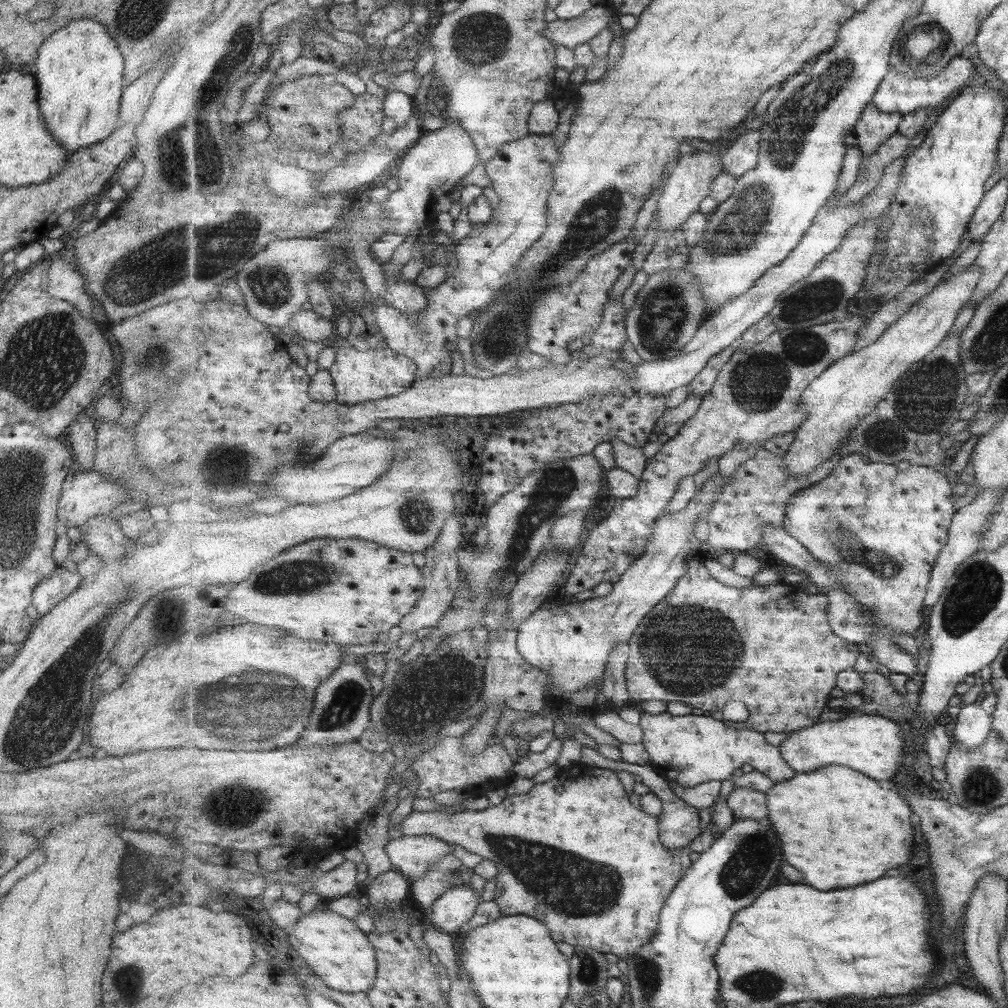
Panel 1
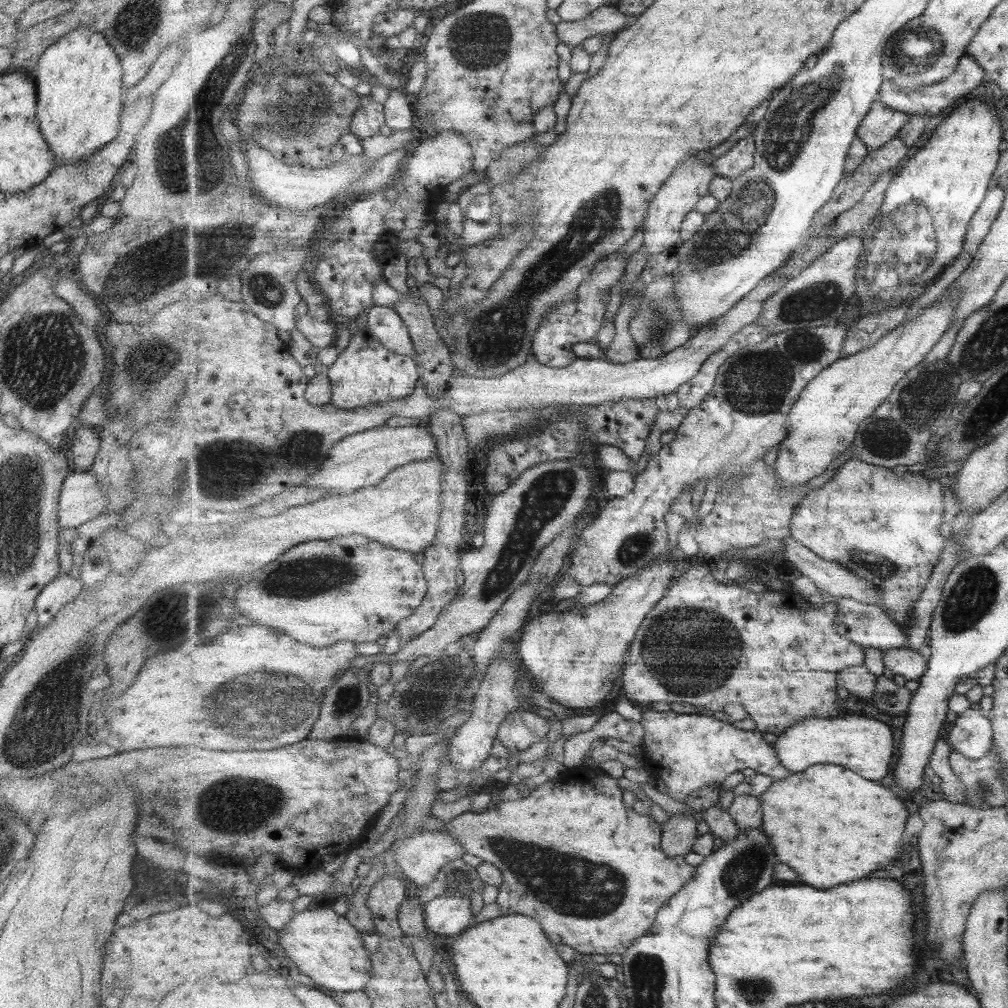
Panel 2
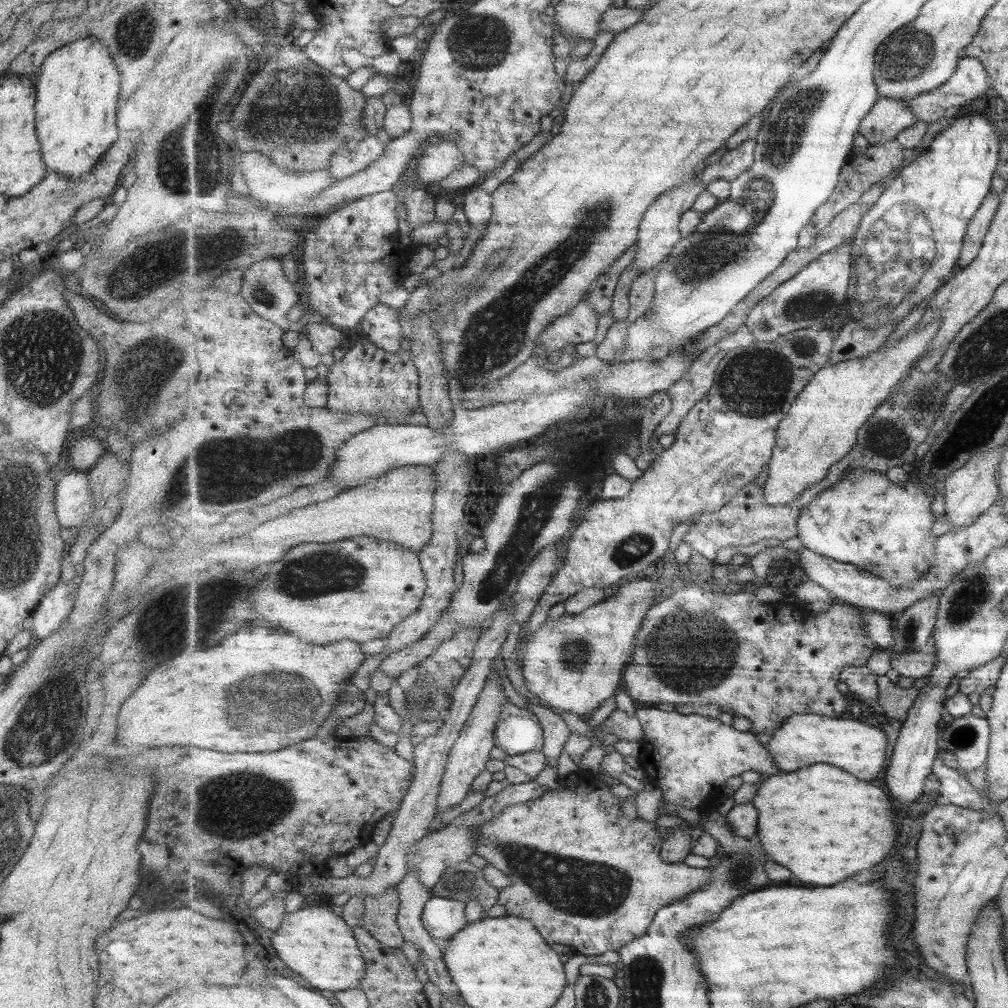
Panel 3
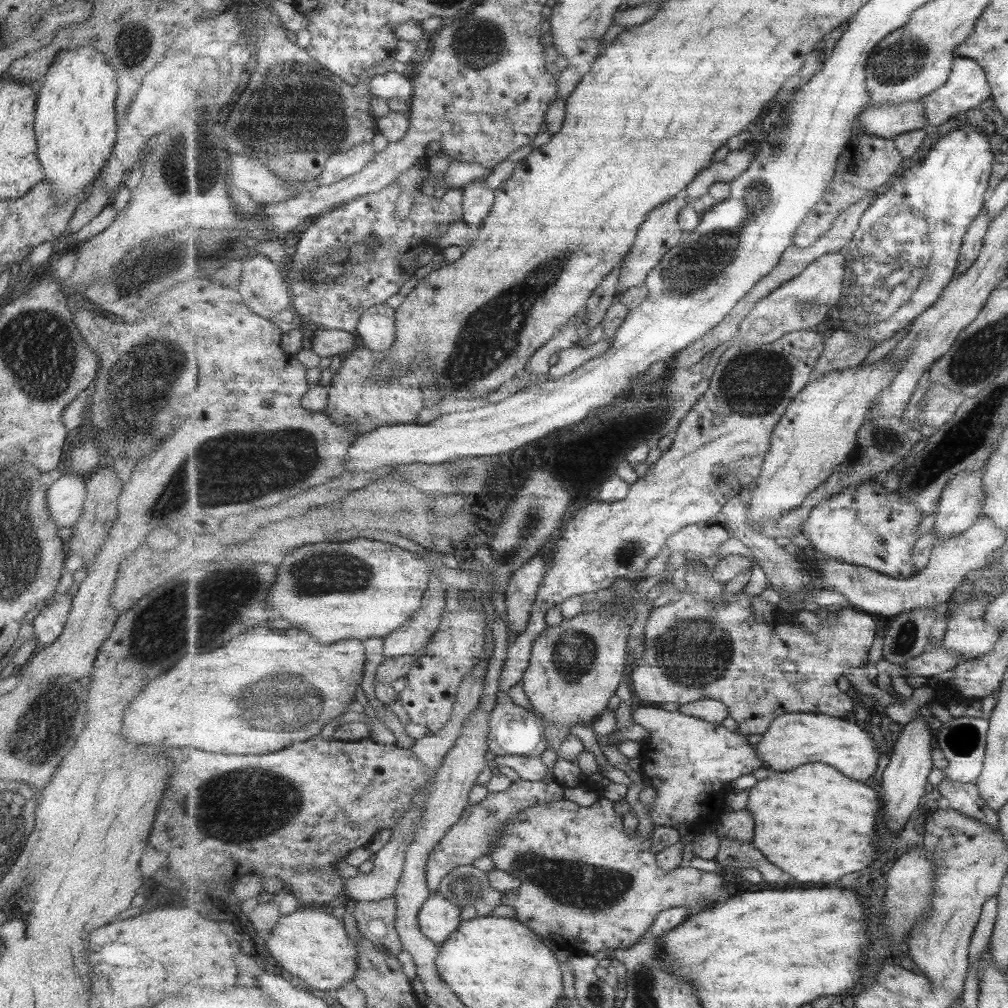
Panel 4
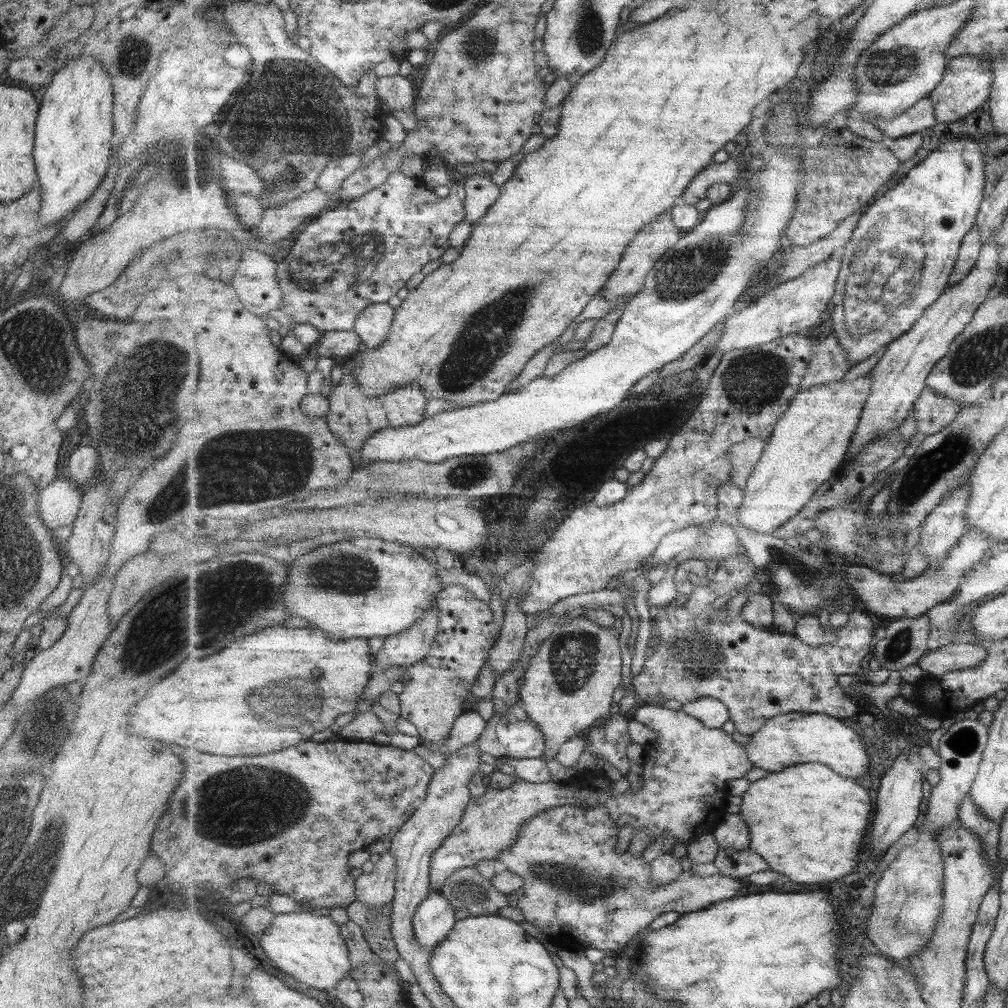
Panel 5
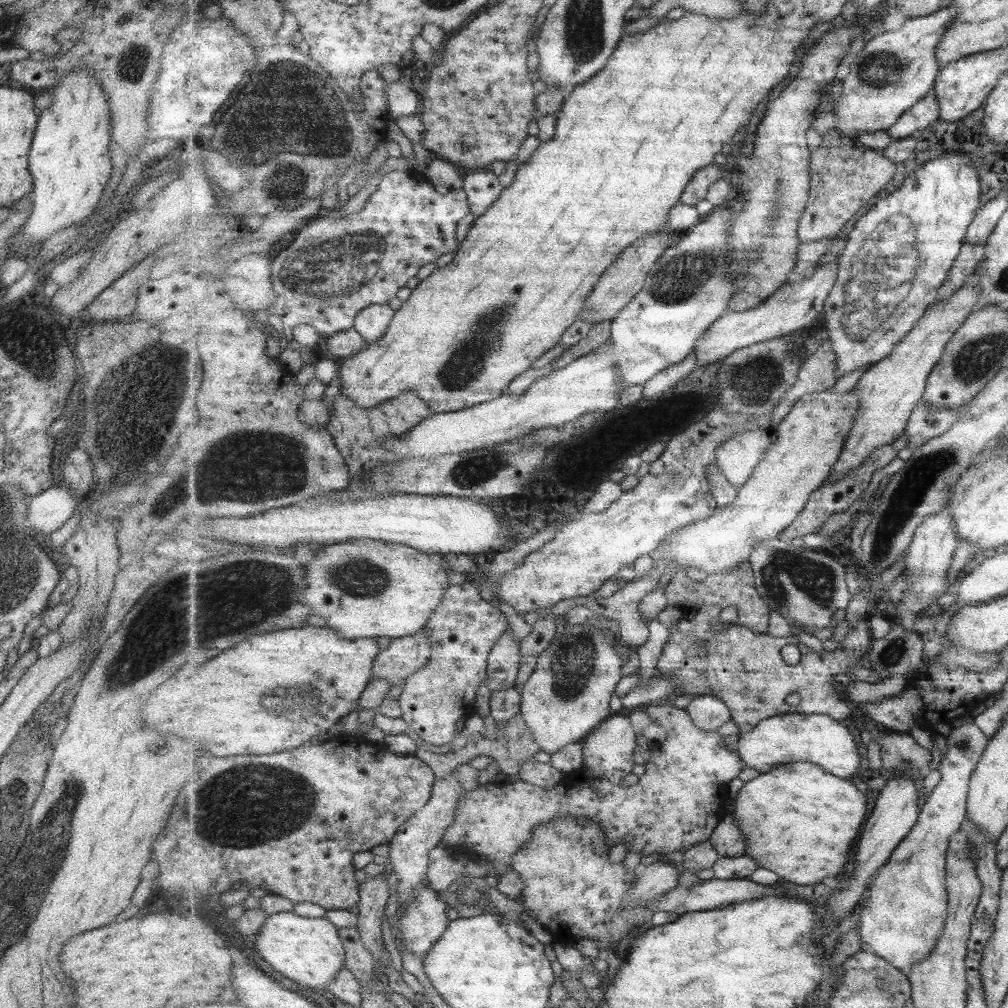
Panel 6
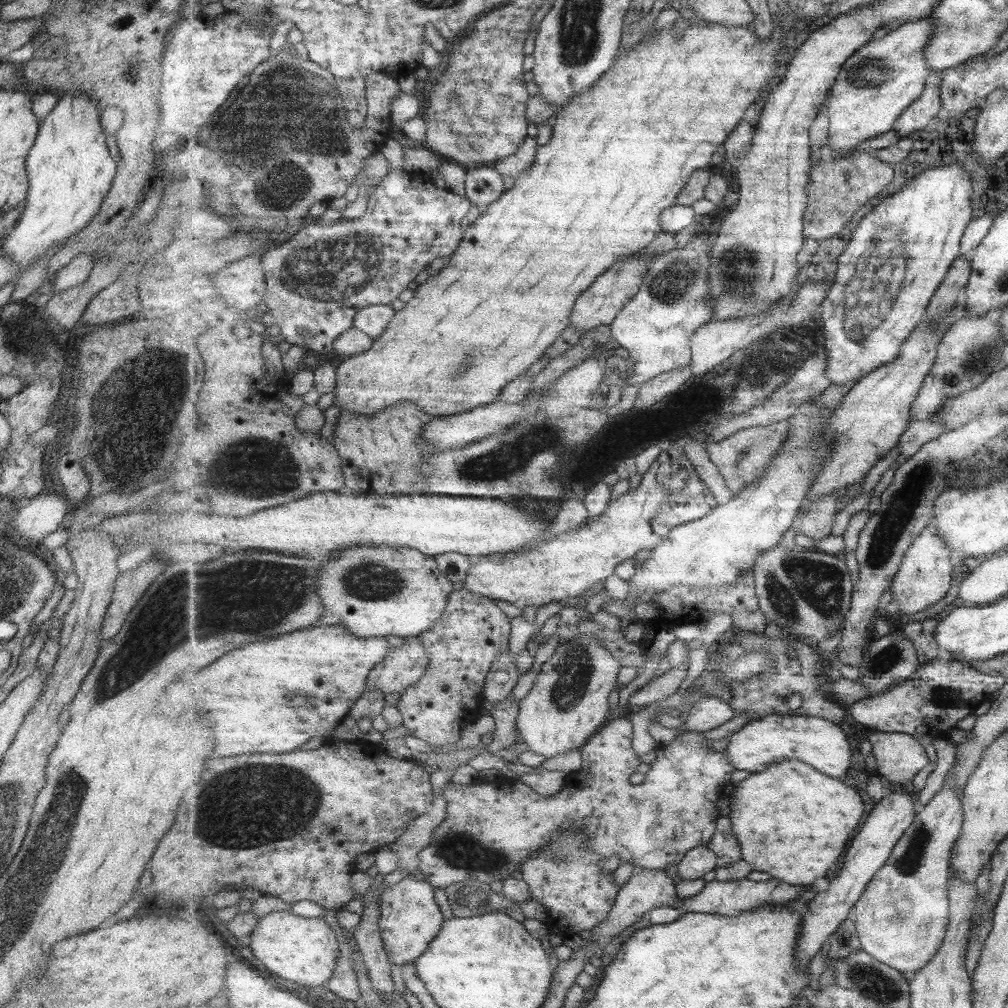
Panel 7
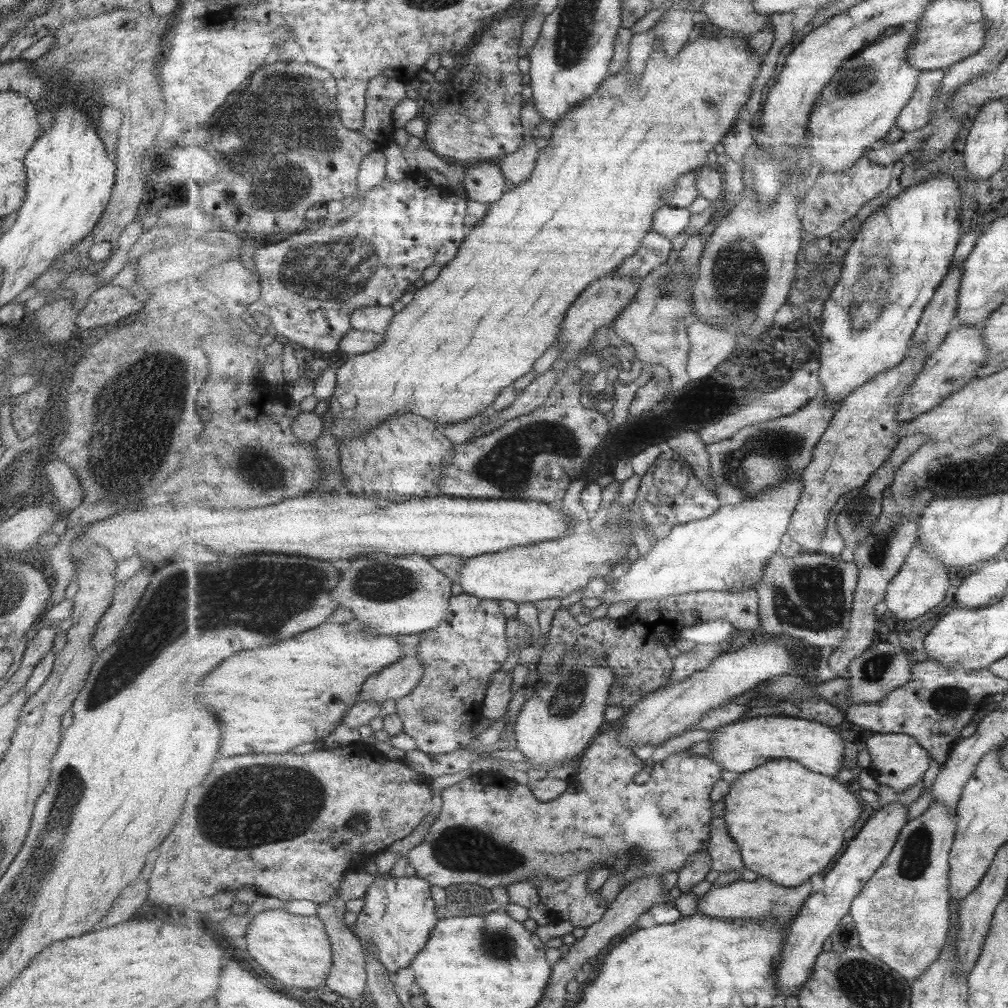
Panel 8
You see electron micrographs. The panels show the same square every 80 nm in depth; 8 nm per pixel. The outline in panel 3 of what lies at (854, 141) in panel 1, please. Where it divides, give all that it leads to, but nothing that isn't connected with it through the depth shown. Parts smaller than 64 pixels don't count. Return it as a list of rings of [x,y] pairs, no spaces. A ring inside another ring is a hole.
[[[881,97],[863,119],[860,133],[870,145],[894,141],[902,130],[914,127],[918,118],[903,100]]]

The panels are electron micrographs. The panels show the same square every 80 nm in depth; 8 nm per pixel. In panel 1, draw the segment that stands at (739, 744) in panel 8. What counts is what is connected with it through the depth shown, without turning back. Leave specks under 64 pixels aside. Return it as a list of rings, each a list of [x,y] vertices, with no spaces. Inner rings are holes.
[[[849,714],[837,721],[823,721],[797,730],[779,747],[791,768],[798,773],[839,764],[855,768],[865,776],[875,776],[875,780],[891,780],[893,776],[897,776],[907,752],[901,724],[880,715]]]

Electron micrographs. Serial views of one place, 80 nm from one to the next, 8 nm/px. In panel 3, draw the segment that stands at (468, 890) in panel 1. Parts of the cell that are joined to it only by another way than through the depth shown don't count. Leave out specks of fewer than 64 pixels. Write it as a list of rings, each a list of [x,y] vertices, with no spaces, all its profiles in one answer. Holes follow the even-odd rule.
[[[435,896],[426,904],[423,926],[435,940],[444,944],[463,931],[467,922],[467,904],[463,901]]]

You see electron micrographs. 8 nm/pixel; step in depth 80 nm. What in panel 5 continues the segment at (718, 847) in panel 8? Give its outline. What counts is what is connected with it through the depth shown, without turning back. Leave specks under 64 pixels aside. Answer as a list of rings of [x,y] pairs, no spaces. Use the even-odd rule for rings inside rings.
[[[726,812],[724,819],[711,832],[715,835],[721,852],[738,852],[751,846],[749,826],[739,813]]]

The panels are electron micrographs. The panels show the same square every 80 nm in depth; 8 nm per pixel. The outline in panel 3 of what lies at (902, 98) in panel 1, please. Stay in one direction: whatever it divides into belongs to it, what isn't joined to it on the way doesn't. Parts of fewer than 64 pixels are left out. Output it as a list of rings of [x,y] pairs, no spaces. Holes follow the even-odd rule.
[[[962,56],[959,61],[958,70],[955,74],[939,88],[930,90],[911,98],[904,100],[905,105],[912,110],[912,113],[919,121],[934,123],[944,117],[947,109],[963,108],[973,104],[974,100],[979,100],[986,96],[987,91],[991,88],[987,69],[983,66],[982,60],[975,57]]]

